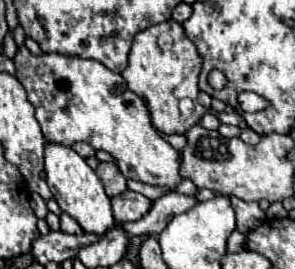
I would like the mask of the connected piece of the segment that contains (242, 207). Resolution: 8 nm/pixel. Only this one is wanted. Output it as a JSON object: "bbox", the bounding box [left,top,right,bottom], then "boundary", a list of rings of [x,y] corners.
{"bbox":[228,197,265,234],"boundary":[[[228,197],[236,214],[236,230],[247,234],[265,221],[265,212],[258,202],[245,202],[237,197]]]}

